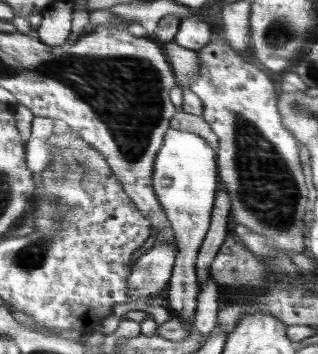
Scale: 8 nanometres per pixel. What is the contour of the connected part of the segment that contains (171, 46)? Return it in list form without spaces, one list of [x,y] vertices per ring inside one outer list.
[[[175,40],[161,43],[166,48],[166,54],[168,54],[177,74],[178,84],[182,88],[190,87],[190,79],[196,79],[196,73],[200,67],[198,54],[196,51],[180,46]]]

